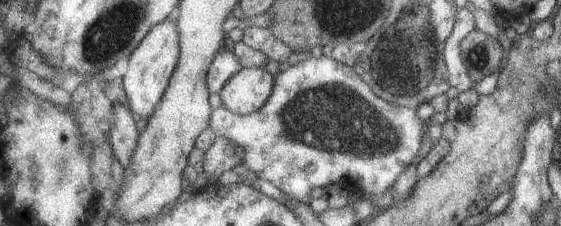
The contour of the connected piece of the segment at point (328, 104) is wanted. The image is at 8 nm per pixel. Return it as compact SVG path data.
M325 54L319 59L308 55L308 58L301 63L293 67L290 66L286 71L281 72L275 79L275 91L273 95L269 97L268 104L263 107L261 111L241 115L232 112L227 106L223 105L218 110L214 111L211 122L212 128L217 132L219 138L229 138L246 151L246 158L243 165L253 171L257 177L270 181L282 190L285 195L291 195L291 197L300 199L308 204L313 201L311 197L313 189L317 189L317 187L326 188L329 187L329 185L337 184L340 184L355 194L358 190L362 190L368 195L377 194L378 196L382 196L382 193L394 187L413 163L419 161L419 155L421 155L421 149L423 149L423 139L425 139L425 135L427 135L427 126L429 124L429 121L423 121L423 119L421 119L417 108L400 106L382 98L380 95L377 95L372 85L363 78L354 67L341 63L335 58L330 58Z

